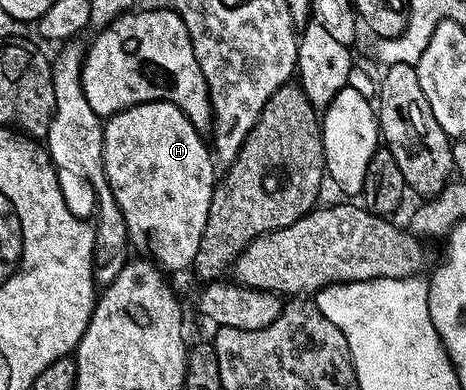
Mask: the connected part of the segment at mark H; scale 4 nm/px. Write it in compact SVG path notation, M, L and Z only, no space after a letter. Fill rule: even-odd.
M150 101L122 109L122 113L107 116L103 124L104 172L114 193L114 201L118 201L118 209L122 209L129 244L165 272L187 272L198 253L202 229L206 229L210 201L218 182L217 164L205 136L192 124L190 117L178 109L178 105L166 101Z

